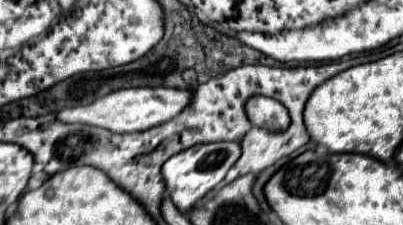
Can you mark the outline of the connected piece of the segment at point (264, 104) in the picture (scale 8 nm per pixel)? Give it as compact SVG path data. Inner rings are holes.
M252 96L246 102L246 114L254 126L266 128L268 132L284 132L290 126L286 108L268 96Z

